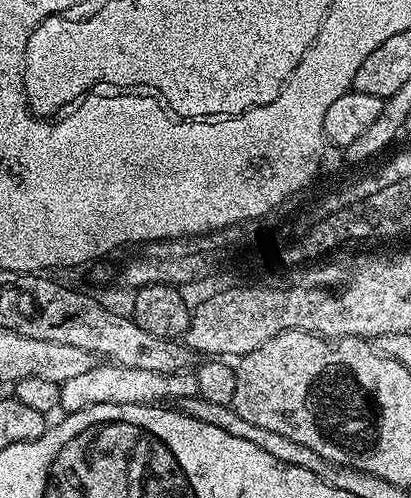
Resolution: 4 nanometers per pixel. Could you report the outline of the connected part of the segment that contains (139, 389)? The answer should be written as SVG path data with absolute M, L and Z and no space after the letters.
M103 361L93 369L88 369L86 373L81 373L71 378L70 381L59 384L59 406L64 412L70 413L102 403L159 405L167 401L163 399L182 401L185 397L198 393L197 377L194 373L166 375L165 373L153 373L150 369L119 367L116 363Z

